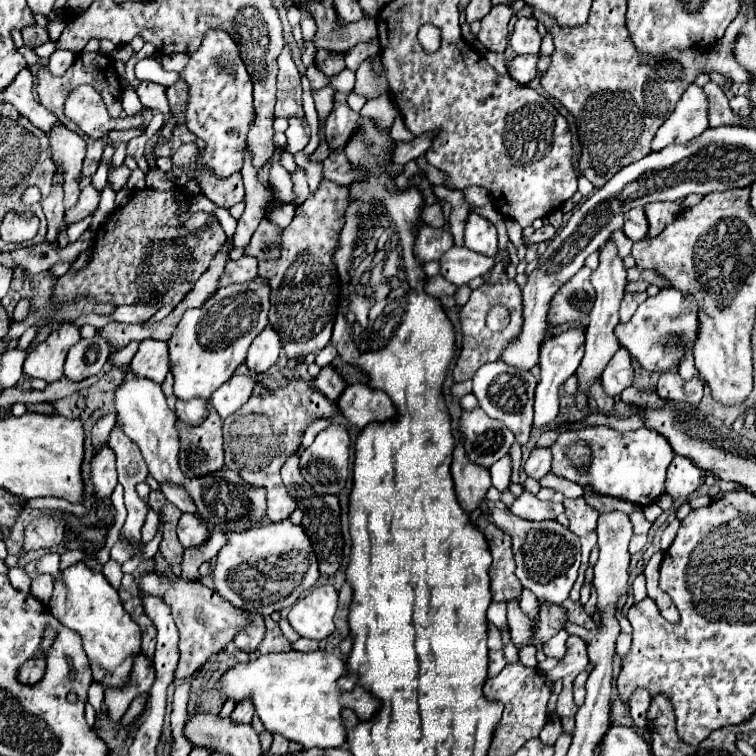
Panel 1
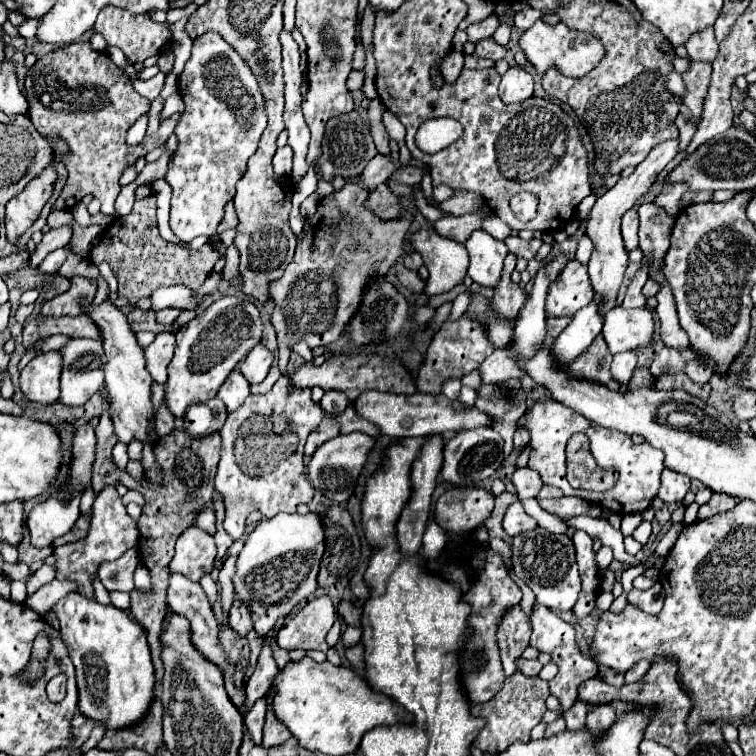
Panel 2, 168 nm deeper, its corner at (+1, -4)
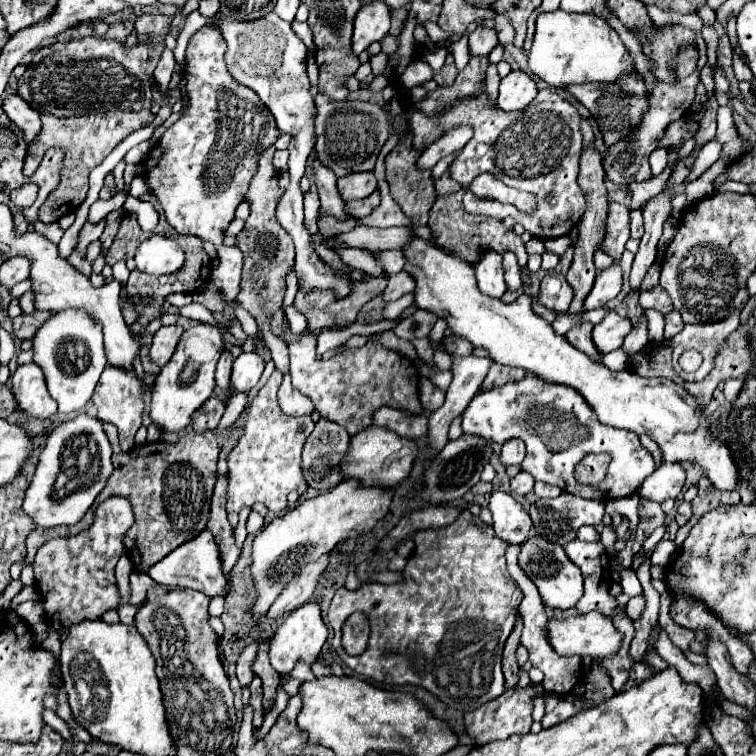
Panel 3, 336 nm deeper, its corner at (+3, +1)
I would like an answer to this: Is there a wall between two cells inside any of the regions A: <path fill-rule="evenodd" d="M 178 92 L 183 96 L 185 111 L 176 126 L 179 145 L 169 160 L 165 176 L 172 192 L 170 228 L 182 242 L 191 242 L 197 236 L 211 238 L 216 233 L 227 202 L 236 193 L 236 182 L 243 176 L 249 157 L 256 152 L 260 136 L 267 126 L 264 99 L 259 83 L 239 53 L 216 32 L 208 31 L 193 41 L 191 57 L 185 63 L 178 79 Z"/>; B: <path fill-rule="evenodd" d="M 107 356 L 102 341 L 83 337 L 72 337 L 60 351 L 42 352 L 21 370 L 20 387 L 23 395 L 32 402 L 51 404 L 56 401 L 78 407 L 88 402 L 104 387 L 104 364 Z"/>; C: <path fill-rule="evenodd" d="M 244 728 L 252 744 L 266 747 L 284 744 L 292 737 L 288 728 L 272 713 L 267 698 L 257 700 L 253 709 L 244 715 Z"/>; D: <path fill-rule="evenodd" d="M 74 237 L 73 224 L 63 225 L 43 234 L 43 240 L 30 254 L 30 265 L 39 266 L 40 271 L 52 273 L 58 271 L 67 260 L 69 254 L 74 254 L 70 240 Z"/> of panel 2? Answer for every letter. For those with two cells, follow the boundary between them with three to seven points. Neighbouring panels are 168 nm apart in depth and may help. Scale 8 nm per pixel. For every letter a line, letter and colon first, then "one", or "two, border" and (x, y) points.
A: one
B: two, border (60, 350), (62, 370), (59, 378), (58, 400)
C: two, border (269, 708), (263, 722), (262, 744)
D: two, border (69, 245), (61, 246), (51, 251), (37, 264)

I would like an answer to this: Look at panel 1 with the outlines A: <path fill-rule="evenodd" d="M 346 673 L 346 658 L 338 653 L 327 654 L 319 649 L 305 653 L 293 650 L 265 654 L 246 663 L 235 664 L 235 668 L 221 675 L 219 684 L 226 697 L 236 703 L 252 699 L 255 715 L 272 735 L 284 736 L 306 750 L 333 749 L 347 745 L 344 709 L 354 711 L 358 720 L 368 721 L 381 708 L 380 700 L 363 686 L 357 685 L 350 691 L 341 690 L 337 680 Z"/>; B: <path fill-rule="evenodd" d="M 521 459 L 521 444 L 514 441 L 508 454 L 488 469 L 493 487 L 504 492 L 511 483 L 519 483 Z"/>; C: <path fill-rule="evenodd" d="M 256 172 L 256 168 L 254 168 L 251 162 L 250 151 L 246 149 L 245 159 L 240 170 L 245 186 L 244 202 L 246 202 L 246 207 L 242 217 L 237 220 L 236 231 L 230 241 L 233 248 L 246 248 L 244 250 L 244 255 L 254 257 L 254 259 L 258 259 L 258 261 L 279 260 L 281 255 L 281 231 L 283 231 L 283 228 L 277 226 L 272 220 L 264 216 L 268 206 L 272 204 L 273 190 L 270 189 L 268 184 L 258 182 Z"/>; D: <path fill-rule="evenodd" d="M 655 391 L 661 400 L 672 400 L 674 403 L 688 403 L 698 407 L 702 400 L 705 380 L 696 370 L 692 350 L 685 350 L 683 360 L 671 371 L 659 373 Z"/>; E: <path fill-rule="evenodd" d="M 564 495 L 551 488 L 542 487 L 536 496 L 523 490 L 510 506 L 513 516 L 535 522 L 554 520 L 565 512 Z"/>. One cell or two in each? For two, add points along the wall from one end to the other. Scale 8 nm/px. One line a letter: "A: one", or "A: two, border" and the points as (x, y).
A: one
B: two, border (509, 454), (511, 461), (509, 479), (512, 482)
C: two, border (264, 216), (255, 227), (246, 247)
D: two, border (677, 367), (677, 372), (683, 378), (698, 375)
E: two, border (535, 496), (542, 500), (562, 503)

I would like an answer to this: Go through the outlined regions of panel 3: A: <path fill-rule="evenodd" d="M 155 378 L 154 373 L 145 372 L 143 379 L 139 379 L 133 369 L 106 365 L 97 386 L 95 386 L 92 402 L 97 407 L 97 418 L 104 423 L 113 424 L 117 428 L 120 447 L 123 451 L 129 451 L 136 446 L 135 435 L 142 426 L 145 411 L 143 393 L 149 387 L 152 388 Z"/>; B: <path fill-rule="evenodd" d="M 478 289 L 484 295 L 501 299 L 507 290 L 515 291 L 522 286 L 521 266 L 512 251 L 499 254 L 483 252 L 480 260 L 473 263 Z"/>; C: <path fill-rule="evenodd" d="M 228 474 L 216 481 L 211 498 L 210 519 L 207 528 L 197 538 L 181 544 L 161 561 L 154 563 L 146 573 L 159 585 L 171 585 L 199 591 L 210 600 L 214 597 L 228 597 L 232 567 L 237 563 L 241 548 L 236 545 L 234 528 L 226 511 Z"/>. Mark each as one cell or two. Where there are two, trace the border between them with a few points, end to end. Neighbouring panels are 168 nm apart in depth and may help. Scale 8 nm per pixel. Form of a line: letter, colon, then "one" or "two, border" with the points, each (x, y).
A: one
B: two, border (502, 254), (503, 280), (507, 289)
C: two, border (205, 528), (214, 537), (218, 546), (221, 570), (228, 580)

